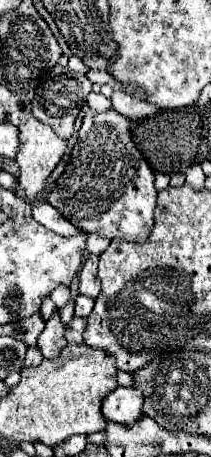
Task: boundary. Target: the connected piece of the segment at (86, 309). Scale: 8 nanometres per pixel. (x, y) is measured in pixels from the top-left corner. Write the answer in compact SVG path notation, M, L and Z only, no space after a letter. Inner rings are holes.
M78 295L74 301L76 301L76 303L74 303L74 313L76 313L78 317L88 317L90 311L92 311L94 301L92 301L90 297L84 297L84 295Z

